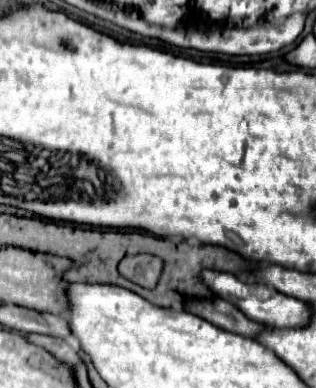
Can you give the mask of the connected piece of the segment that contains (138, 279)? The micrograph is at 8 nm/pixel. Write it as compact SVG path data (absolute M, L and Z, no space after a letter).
M146 253L128 255L120 261L120 275L146 289L156 287L160 273L162 273L162 259L154 255Z

